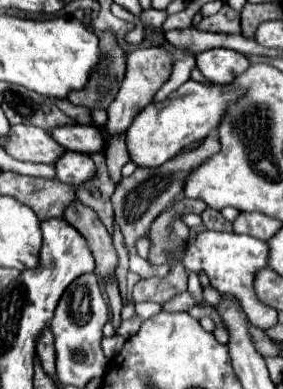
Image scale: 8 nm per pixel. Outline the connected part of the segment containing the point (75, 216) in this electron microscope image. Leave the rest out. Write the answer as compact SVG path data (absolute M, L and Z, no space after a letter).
M75 201L65 209L65 221L73 225L87 241L91 255L95 257L95 275L101 283L115 279L117 281L117 265L119 257L113 247L113 239L107 233L101 219L95 215L93 209L85 207L81 201Z

